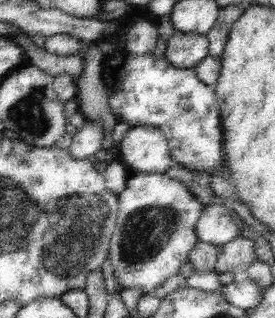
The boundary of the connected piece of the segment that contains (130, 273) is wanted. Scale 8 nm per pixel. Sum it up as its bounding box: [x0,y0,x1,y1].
[108,173,204,295]

